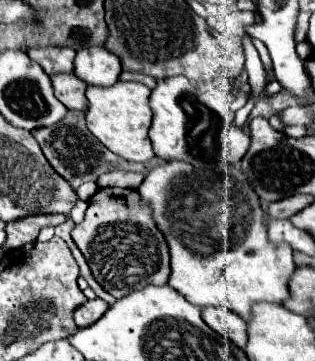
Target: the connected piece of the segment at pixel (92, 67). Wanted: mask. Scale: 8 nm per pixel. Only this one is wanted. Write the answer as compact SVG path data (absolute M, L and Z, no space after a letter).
M84 48L76 54L74 74L88 86L114 86L120 80L120 60L106 48Z

